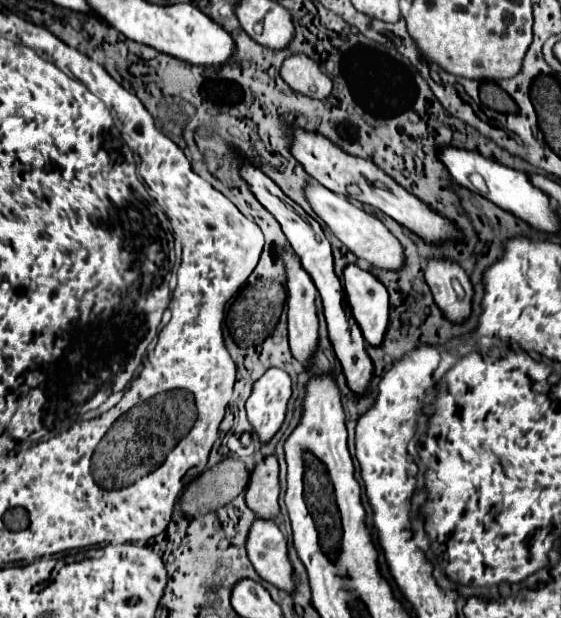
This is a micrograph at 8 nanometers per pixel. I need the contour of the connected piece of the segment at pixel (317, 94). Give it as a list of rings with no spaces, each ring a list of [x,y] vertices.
[[[292,55],[280,69],[282,79],[298,93],[312,99],[326,99],[332,91],[332,81],[324,71],[306,55]]]

